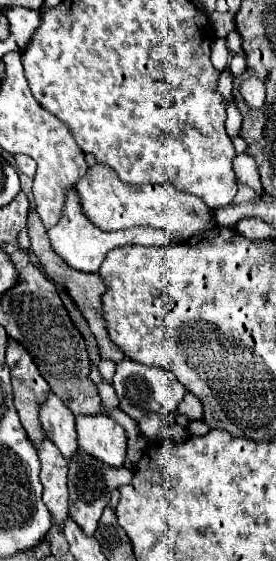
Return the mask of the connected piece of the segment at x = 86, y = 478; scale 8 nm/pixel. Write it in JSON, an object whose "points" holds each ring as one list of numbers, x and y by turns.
{"points":[[81,450,73,460,69,460,69,476,67,476,67,488,69,488,69,516,83,528,85,534,93,536,97,530,97,522,101,518,103,508,109,504,111,492,123,484,129,484,133,474,127,468,109,468,107,464,101,464,101,460,93,460,93,456,81,456]]}

